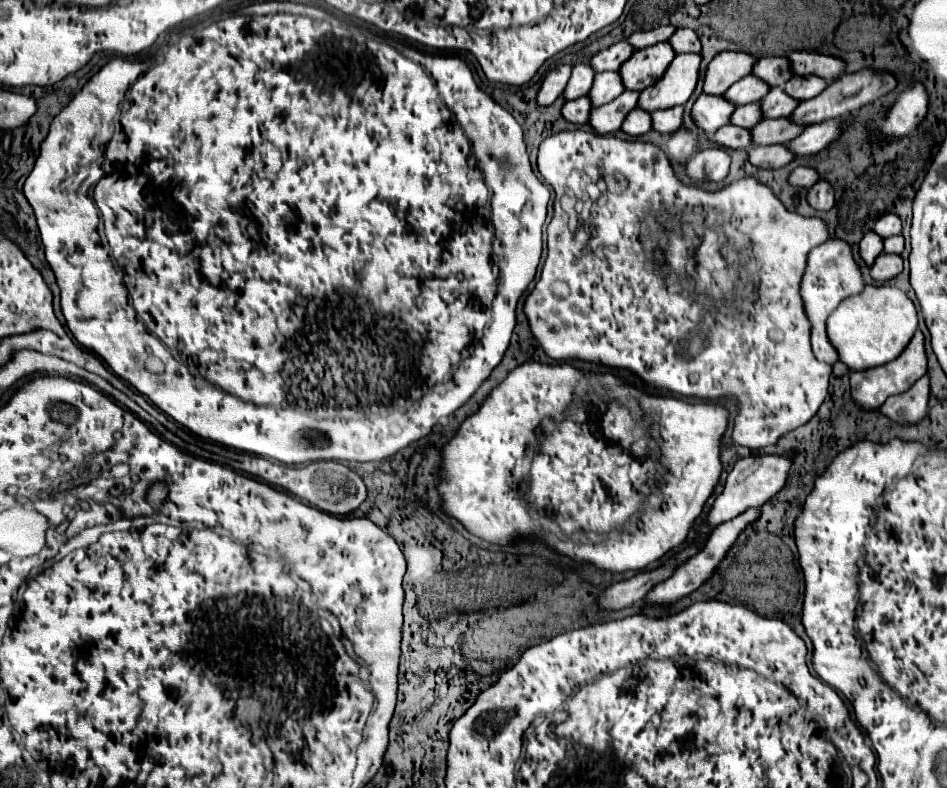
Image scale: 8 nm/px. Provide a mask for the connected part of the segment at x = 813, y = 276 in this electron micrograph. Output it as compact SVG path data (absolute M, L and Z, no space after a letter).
M827 240L809 252L807 268L805 268L801 286L799 286L799 294L801 294L807 318L811 322L811 346L813 346L813 354L817 360L827 362L827 364L837 362L837 352L835 352L835 348L831 348L831 344L825 336L827 334L825 320L841 304L841 300L849 298L851 294L859 294L863 290L863 286L865 284L863 284L861 270L857 266L857 262L853 260L849 244L843 244L843 240Z

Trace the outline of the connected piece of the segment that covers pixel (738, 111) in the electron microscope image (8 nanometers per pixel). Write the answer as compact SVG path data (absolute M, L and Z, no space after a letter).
M745 104L735 108L735 112L731 114L731 124L739 126L739 128L753 128L763 116L759 116L759 104Z

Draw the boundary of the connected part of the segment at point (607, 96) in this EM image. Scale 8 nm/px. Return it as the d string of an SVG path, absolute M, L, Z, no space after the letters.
M603 72L603 74L595 74L593 78L593 86L589 90L589 100L591 106L603 106L611 100L615 100L621 92L623 92L623 82L619 80L617 72Z

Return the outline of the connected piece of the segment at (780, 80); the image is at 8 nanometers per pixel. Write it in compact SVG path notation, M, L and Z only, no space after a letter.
M775 56L759 58L751 74L767 82L769 86L783 86L791 78L791 72L787 72L787 58L775 58Z

